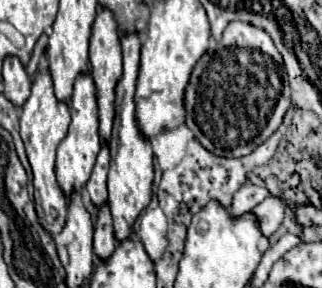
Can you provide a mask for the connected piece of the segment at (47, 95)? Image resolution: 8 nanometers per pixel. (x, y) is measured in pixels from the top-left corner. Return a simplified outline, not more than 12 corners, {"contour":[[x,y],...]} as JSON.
{"contour":[[38,68],[22,104],[20,136],[54,236],[66,224],[56,180],[56,148],[70,106],[54,96],[48,68]]}

